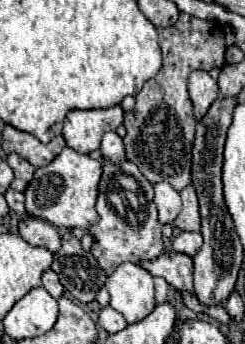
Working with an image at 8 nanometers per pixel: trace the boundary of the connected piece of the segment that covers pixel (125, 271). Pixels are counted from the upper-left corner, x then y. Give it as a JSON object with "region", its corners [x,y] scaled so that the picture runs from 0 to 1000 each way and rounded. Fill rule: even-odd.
{"region":[[[486,767],[429,831],[453,855],[453,895],[502,913],[527,942],[584,930],[641,890],[624,866],[624,802],[567,767]]]}

